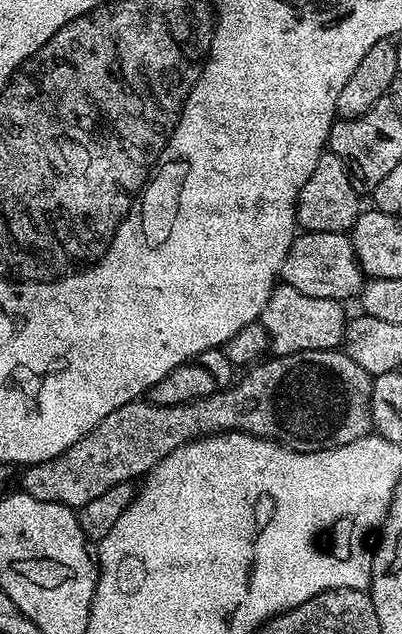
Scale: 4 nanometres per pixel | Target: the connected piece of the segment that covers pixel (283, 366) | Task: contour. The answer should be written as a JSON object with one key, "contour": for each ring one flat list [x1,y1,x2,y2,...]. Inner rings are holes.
{"contour":[[319,349,318,351,302,351,301,353,291,353,285,357,275,355,269,356,267,359,261,360,259,363,251,366,247,370,248,377,244,377,235,382,231,387,212,393,208,397,203,397,200,401,193,401,191,405,153,405,147,399,131,401,122,407,118,407,118,411,110,411,110,415,106,415,106,419,102,419,102,423,98,423,98,427,94,427,82,439,78,439,78,443,74,443,74,447,70,447,62,455,58,455,49,461,42,463,34,463,27,466,23,470,24,473,20,477,19,488,23,492,28,493,34,499,42,499,46,503,62,503,69,505,71,509,79,511,86,503,91,503,93,499,98,499,98,495,103,495,105,491,110,491,110,487,114,487,123,481,132,481,133,479,143,478,152,472,162,459,166,459,166,455,170,455,180,445,187,445,202,437,211,437,213,433,249,433,255,437,264,437,267,441,278,441,282,445,287,445,290,449,297,449,303,453,313,453,314,451,322,451,330,449,334,445,345,445,346,443,354,443,355,441,363,441,373,432,372,428,372,379,371,373,367,373,362,367,358,367,358,363,354,363,354,359,350,359,347,353,340,349],[328,381,332,381,332,385,338,392,344,393,344,414,340,417,340,426,333,433,328,433]]}

